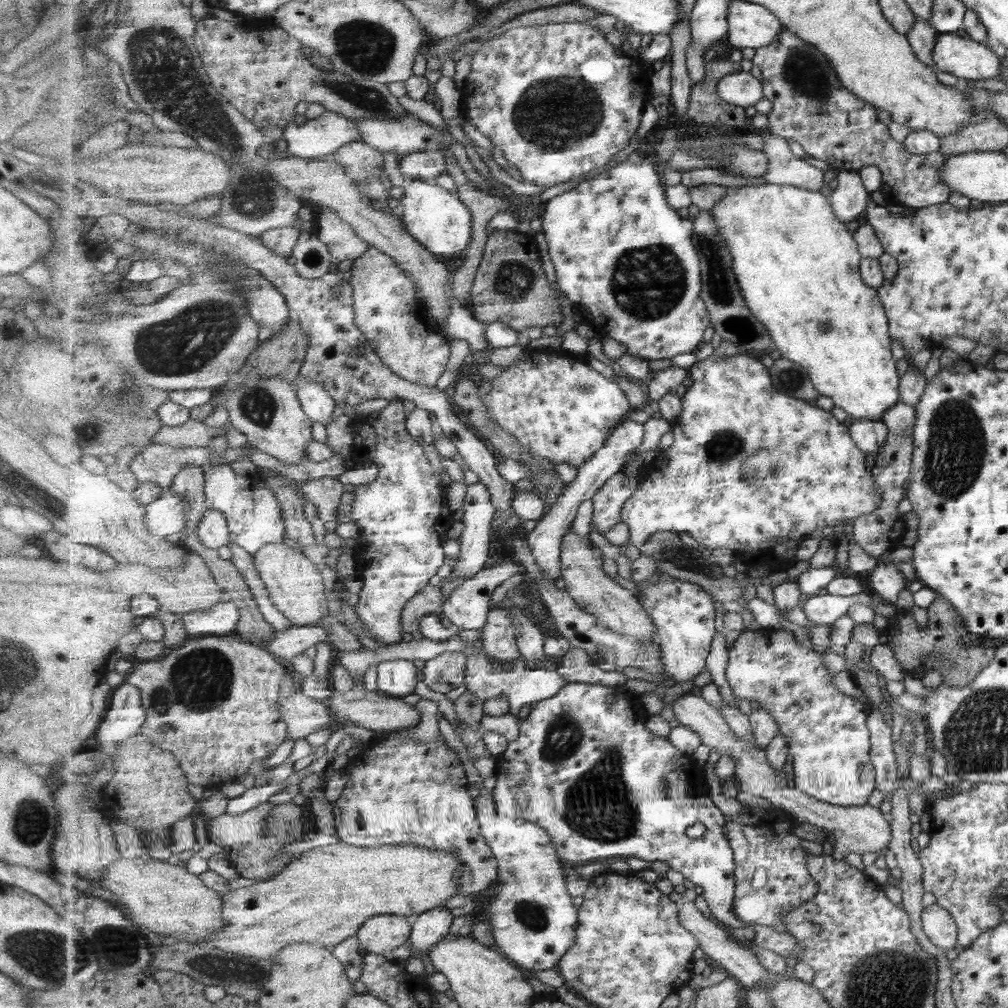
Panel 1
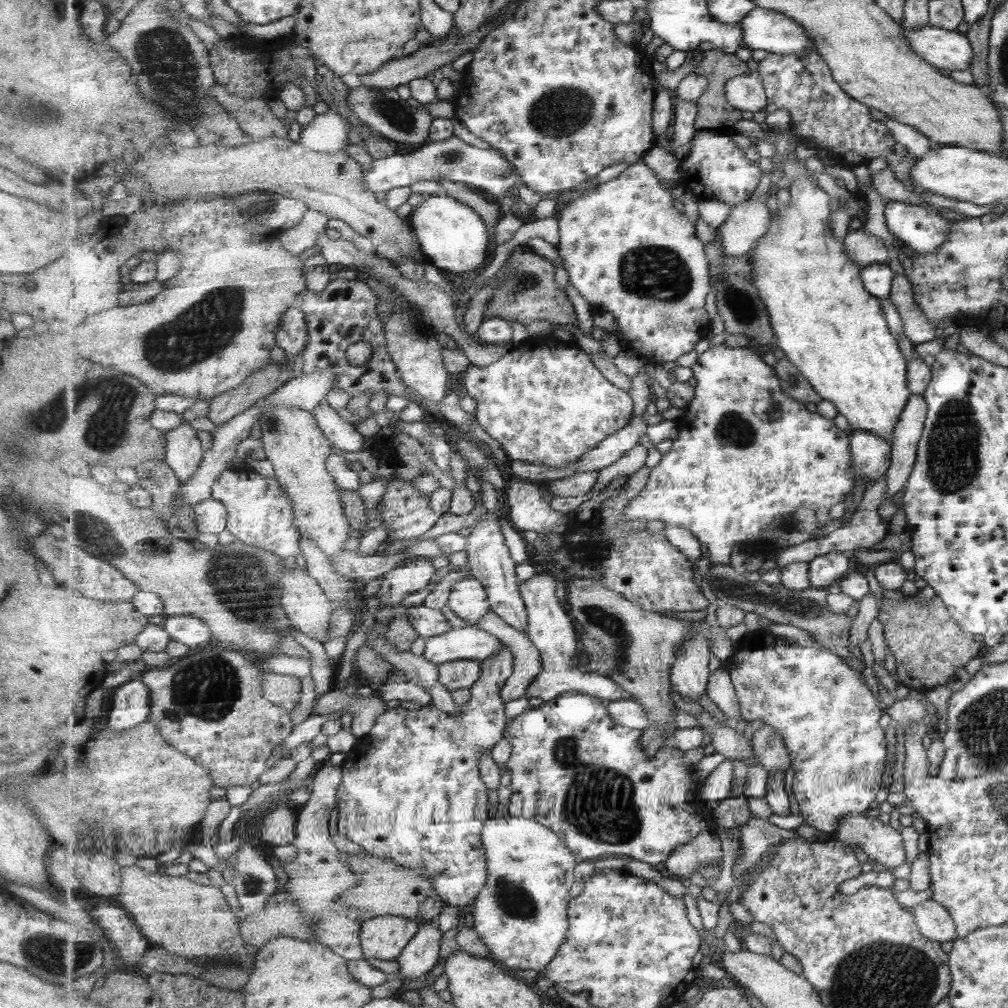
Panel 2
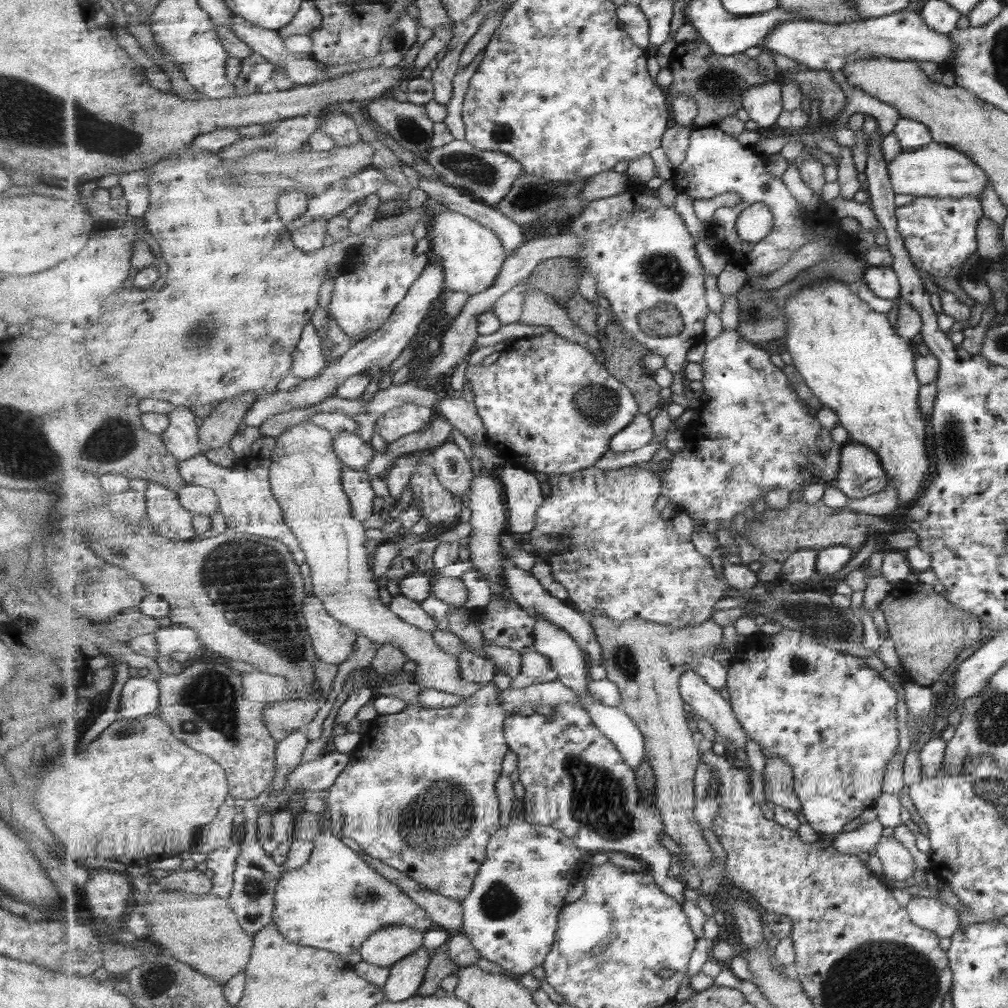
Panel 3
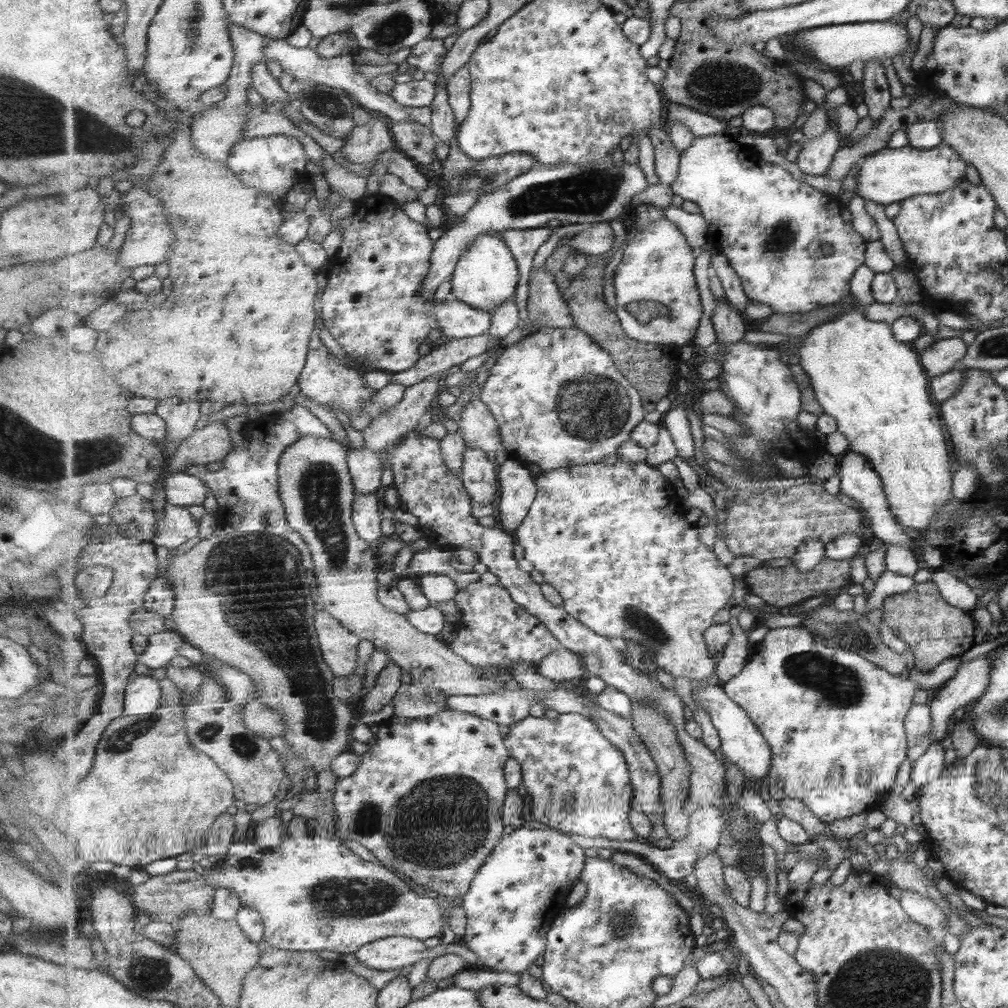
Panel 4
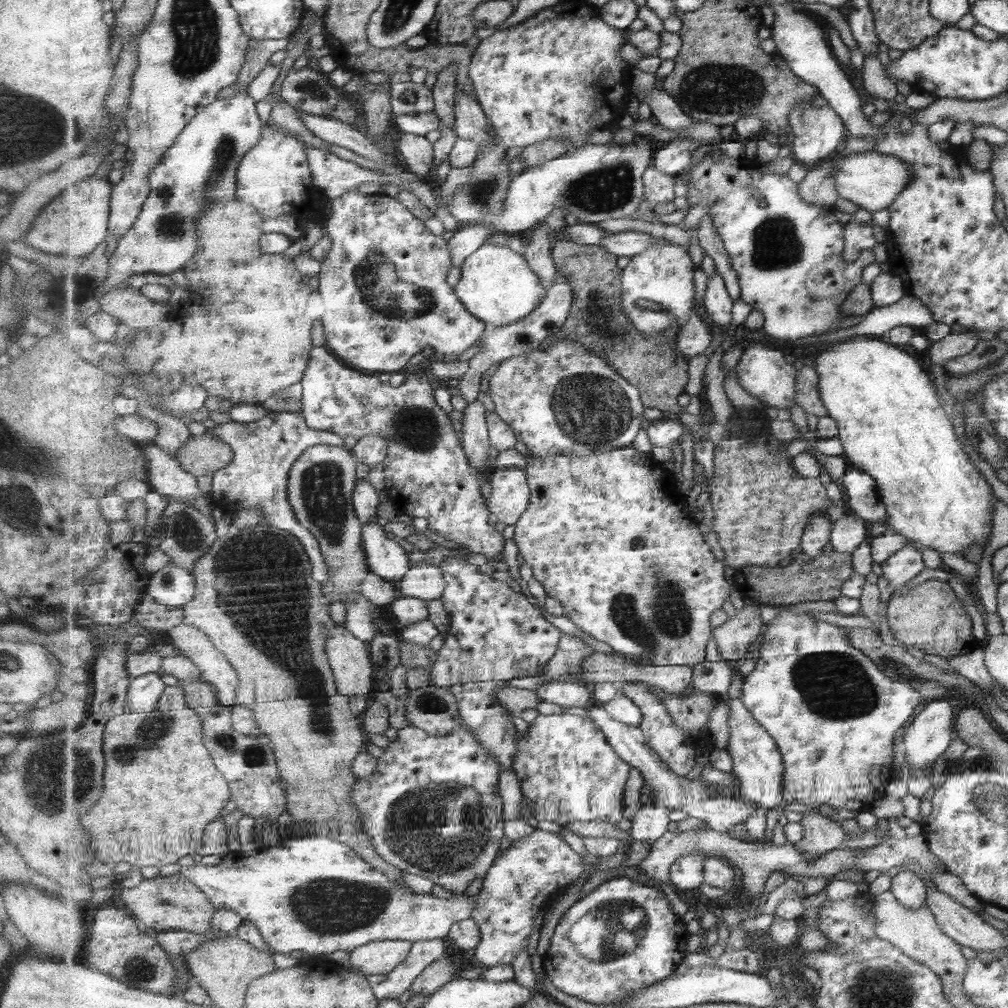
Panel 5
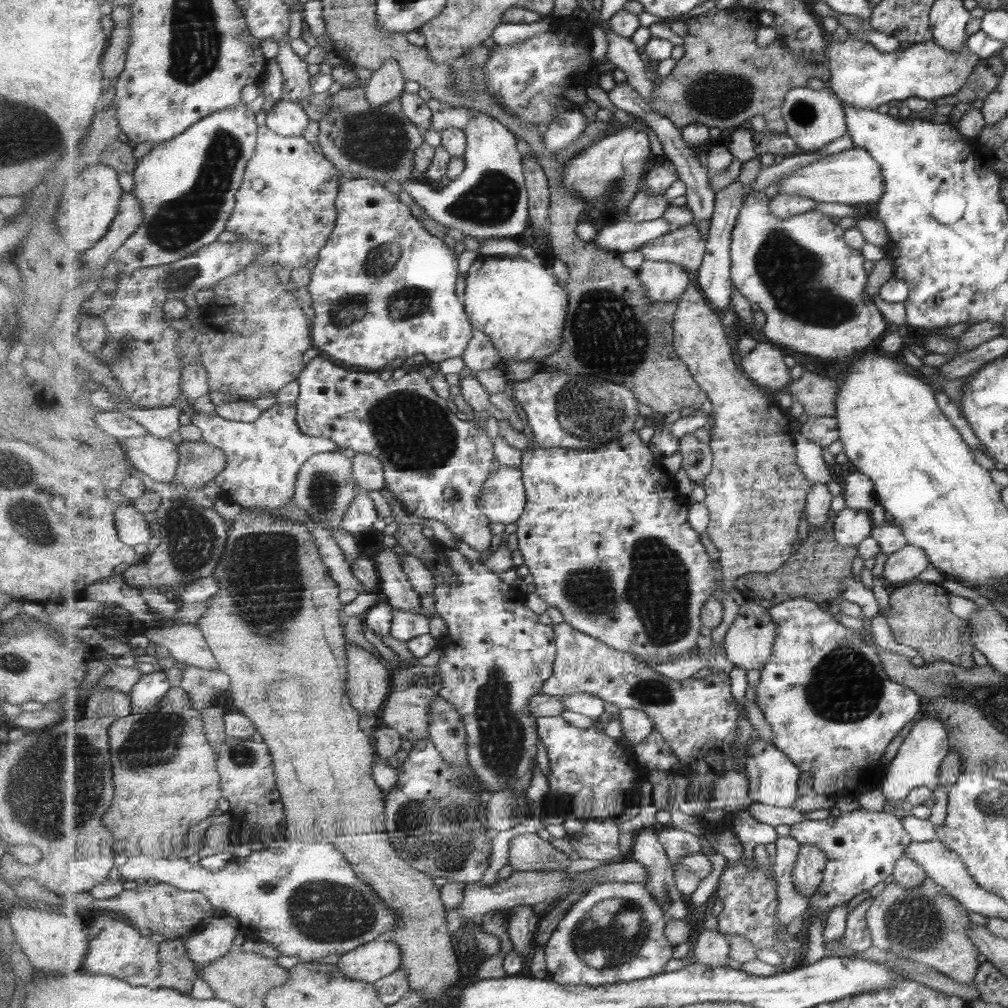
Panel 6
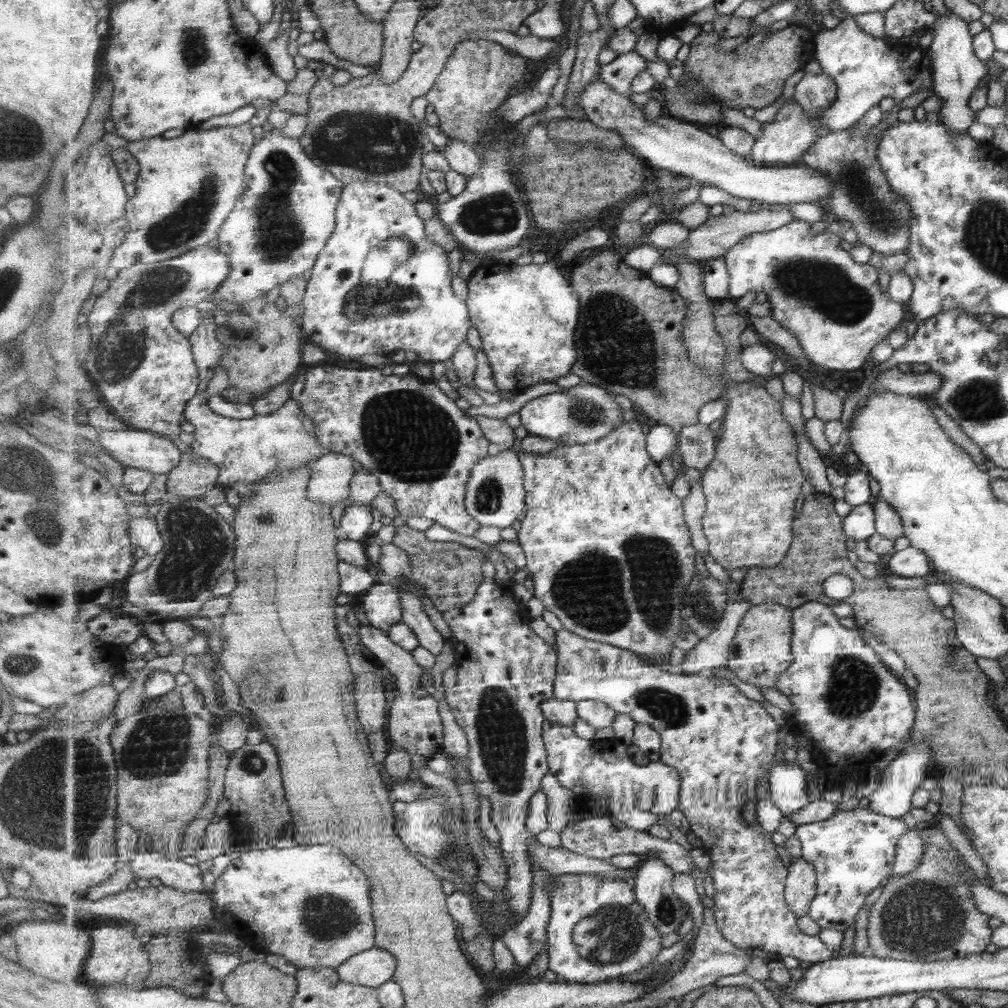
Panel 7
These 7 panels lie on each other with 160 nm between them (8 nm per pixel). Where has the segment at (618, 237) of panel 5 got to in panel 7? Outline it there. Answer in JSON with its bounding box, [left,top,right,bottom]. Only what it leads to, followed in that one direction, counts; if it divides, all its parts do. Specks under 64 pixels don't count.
[662,205,796,262]

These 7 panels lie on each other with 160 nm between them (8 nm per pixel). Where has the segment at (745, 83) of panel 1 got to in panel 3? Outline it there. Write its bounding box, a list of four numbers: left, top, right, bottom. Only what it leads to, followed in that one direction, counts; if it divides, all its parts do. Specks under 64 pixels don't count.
[741,79,783,131]

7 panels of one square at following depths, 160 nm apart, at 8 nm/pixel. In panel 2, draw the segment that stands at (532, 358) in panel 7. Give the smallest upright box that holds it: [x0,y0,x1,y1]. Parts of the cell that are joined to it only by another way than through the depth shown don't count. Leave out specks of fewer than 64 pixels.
[408,195,489,278]

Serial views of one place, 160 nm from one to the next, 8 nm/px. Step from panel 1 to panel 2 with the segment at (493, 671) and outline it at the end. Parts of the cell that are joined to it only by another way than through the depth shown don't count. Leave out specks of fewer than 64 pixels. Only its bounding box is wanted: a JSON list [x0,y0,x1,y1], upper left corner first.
[524,668,634,702]

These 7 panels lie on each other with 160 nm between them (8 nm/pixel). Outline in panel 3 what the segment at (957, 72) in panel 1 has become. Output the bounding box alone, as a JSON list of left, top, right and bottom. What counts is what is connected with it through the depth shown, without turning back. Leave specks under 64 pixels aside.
[762,9,958,71]

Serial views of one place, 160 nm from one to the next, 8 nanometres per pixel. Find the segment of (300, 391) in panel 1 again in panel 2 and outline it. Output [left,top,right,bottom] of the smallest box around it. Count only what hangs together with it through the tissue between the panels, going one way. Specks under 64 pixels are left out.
[313,401,364,452]

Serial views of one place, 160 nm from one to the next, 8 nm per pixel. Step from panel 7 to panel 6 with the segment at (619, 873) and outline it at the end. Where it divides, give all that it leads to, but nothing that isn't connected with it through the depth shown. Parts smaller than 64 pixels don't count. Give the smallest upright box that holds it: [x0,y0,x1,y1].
[509,832,570,871]

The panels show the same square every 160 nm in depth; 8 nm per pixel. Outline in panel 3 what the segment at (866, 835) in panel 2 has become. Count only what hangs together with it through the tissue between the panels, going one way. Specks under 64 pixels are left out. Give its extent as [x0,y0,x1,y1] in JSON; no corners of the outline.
[875,835,915,883]

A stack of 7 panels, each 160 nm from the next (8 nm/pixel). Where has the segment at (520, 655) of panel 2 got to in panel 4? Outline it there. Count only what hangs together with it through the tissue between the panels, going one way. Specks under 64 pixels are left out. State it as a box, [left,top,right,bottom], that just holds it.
[536,645,588,683]

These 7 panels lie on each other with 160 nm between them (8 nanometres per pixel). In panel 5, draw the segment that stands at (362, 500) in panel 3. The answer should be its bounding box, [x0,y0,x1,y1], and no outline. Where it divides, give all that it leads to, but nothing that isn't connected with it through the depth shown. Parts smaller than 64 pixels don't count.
[362,519,413,586]

